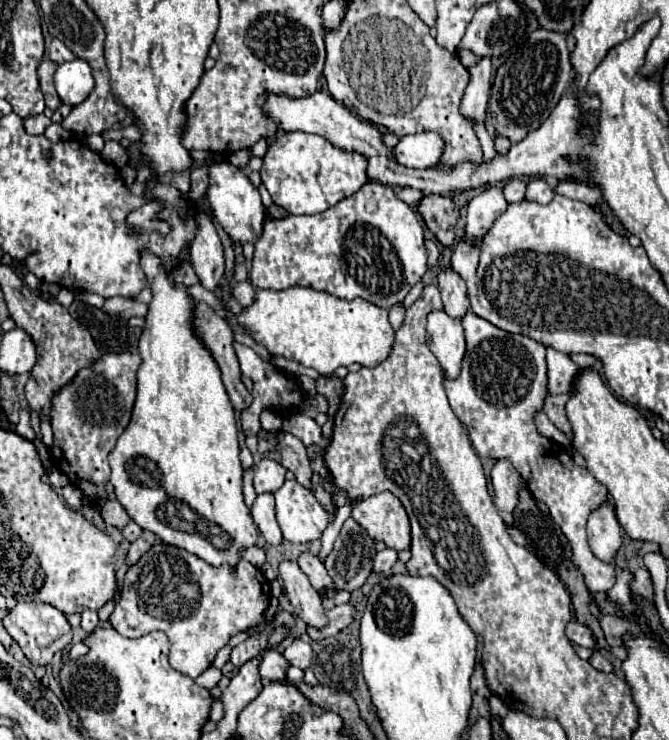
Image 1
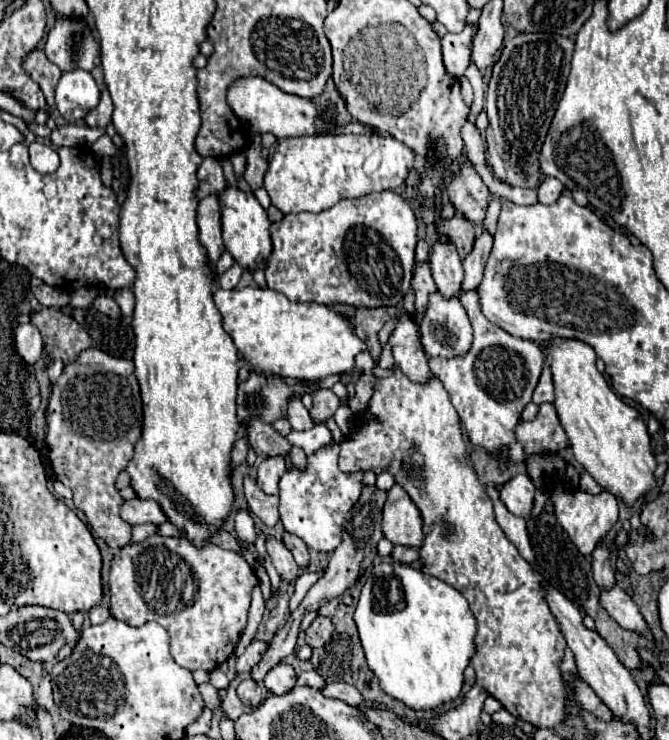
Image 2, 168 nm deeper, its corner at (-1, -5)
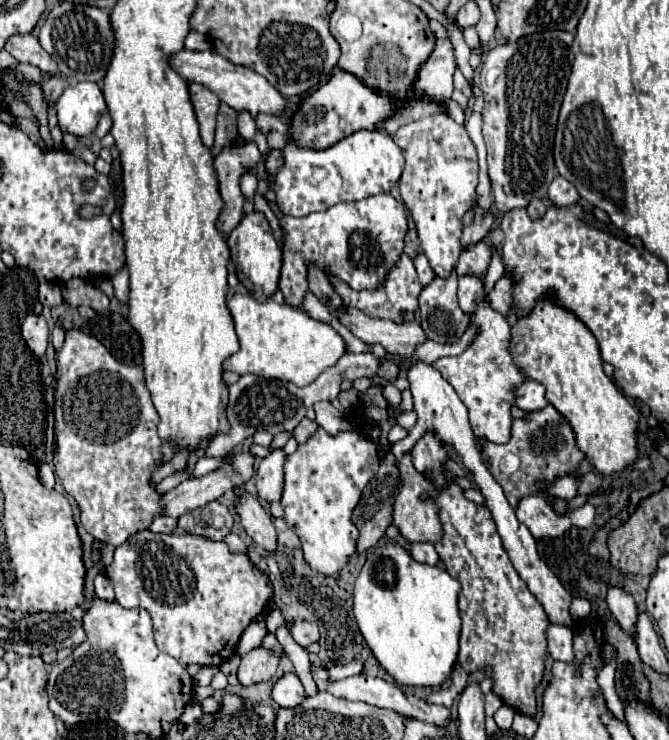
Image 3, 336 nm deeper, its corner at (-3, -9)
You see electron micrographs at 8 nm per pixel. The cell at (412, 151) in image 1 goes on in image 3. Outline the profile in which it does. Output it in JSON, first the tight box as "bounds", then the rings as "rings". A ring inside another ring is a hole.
{"bounds":[274,129,404,217],"rings":[[[378,129],[356,131],[324,151],[300,149],[294,143],[288,143],[282,151],[284,165],[276,175],[274,193],[276,205],[284,215],[292,217],[306,217],[314,211],[324,211],[340,201],[360,201],[368,195],[388,193],[392,185],[398,183],[404,169],[402,151],[386,131]]]}

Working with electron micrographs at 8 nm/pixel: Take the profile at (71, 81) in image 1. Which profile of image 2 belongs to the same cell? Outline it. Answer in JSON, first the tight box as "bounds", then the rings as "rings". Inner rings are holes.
{"bounds":[56,69,100,121],"rings":[[[74,69],[64,71],[56,85],[56,107],[68,121],[82,119],[100,101],[100,89],[92,73]]]}

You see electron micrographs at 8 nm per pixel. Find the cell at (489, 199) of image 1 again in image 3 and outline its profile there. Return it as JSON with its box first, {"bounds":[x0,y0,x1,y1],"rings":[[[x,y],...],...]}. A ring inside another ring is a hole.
{"bounds":[458,277,484,315],"rings":[[[460,277],[458,281],[458,303],[466,315],[472,315],[478,303],[484,299],[484,283],[482,279]]]}

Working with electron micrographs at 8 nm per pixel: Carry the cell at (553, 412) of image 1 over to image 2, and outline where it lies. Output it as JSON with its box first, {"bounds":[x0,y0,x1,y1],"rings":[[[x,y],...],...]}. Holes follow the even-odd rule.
{"bounds":[516,403,568,455],"rings":[[[542,403],[534,421],[522,421],[516,427],[516,437],[524,445],[526,455],[540,453],[546,449],[556,453],[568,445],[568,435],[562,429],[552,403]]]}

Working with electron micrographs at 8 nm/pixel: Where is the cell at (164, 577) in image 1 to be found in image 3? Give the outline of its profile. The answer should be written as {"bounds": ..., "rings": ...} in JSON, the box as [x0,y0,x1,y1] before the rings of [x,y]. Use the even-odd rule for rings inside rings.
{"bounds":[104,531,272,665],"rings":[[[136,531],[126,543],[114,549],[114,561],[104,569],[122,607],[144,607],[154,625],[154,639],[160,651],[172,655],[178,663],[222,665],[236,653],[242,631],[272,607],[272,583],[264,571],[246,555],[232,553],[224,541],[212,541],[202,535],[176,531],[170,535]]]}

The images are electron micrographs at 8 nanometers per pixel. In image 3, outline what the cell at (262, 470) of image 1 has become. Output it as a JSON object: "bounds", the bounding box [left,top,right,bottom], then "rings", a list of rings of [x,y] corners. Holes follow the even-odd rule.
{"bounds":[254,449,284,501],"rings":[[[276,449],[268,457],[264,457],[256,469],[254,481],[258,489],[258,497],[264,501],[280,501],[282,485],[284,485],[284,451]]]}

